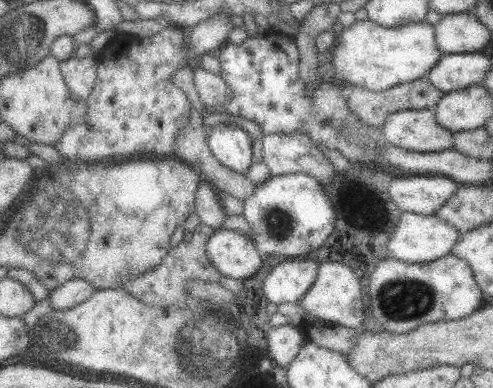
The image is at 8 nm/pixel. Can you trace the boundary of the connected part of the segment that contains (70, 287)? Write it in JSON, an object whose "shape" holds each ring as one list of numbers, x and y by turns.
{"shape":[[71,278,50,291,48,294,50,307,53,310,67,310,85,302,95,292,95,289,89,282,81,278]]}

